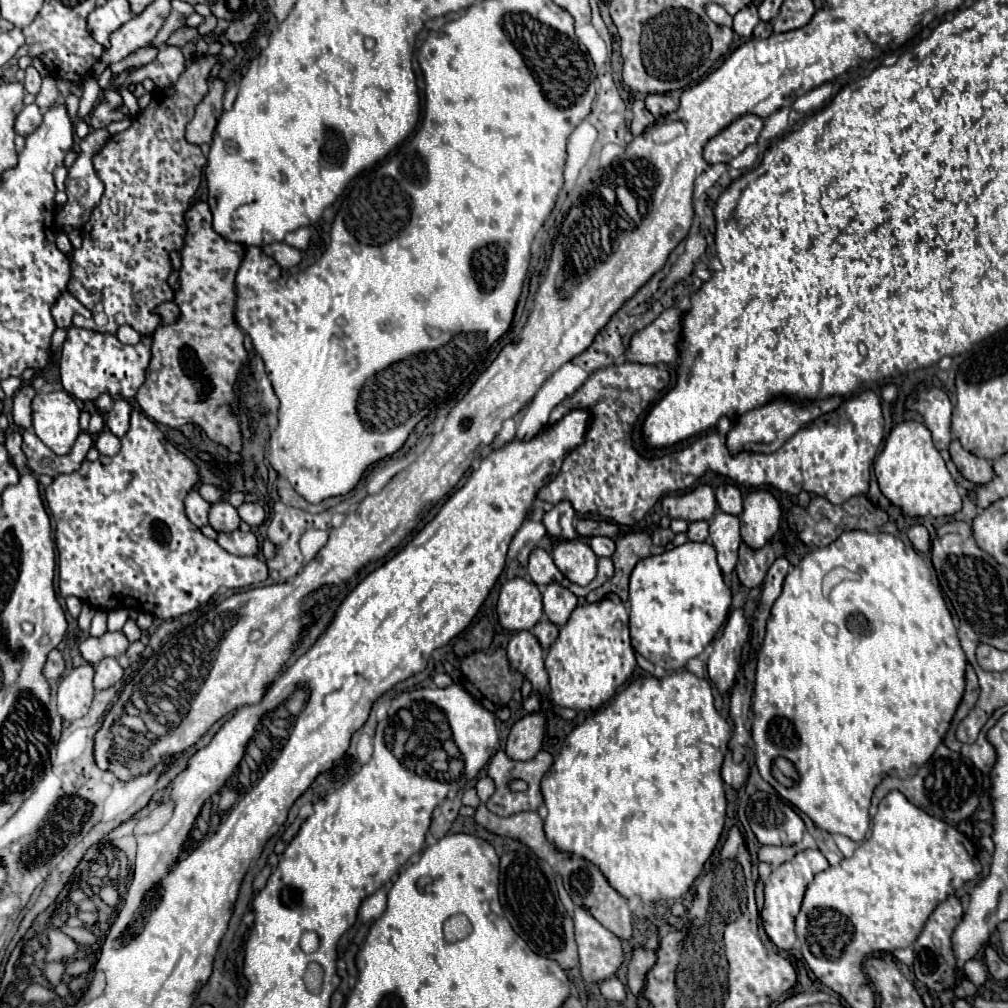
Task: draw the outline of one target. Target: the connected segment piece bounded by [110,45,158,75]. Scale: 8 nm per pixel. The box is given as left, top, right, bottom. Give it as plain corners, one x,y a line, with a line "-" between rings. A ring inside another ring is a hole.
152,45
142,47
140,51
128,55
126,59
122,59
122,61
118,61
118,63
114,63
110,69
112,69
114,75
120,75
120,73
124,73
124,71
128,71
128,69
140,69
140,67
148,65
148,63
156,57
156,53
158,53
158,49
152,47

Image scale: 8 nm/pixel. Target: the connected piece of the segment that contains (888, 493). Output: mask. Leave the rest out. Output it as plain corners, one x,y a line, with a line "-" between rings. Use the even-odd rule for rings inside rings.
904,421
890,431
882,453
874,461
874,473
882,495
906,517
950,517
962,507
954,477
932,445
930,431
918,421

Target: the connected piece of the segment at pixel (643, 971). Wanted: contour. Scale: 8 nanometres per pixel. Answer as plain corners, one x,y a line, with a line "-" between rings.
636,947
632,951
630,963
628,963
628,989
632,995
644,995
646,991
646,975
650,971
650,967
654,967
654,963
658,961
656,951
648,951
644,947

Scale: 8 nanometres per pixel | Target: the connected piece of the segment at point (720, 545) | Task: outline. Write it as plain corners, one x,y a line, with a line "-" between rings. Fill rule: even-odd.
716,509
710,519
710,541
718,553
718,565
724,573
730,573
738,561
740,545
740,517

